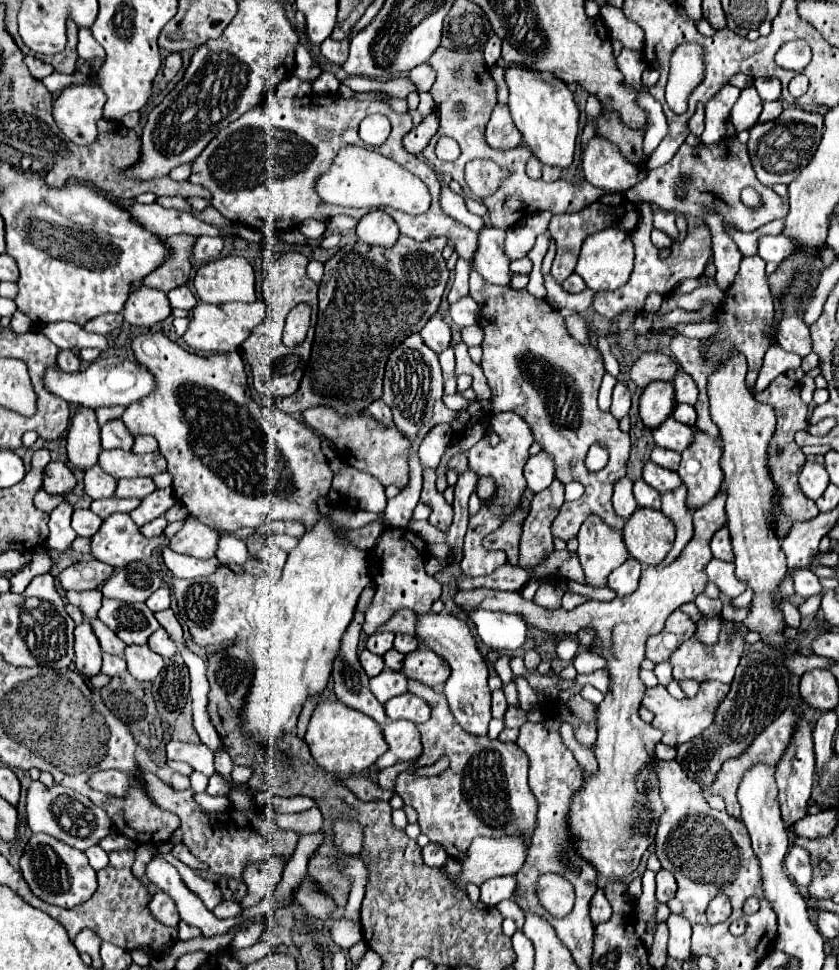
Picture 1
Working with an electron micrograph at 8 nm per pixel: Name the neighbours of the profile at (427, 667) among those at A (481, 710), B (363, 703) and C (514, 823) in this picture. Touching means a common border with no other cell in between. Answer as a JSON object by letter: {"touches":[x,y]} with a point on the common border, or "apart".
{"A":{"touches":[444,659]},"B":"apart","C":{"touches":[419,681]}}

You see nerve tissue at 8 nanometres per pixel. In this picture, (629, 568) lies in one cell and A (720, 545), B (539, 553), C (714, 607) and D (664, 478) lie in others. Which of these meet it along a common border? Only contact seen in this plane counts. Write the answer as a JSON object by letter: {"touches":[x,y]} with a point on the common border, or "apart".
{"A":"apart","B":"apart","C":"apart","D":"apart"}

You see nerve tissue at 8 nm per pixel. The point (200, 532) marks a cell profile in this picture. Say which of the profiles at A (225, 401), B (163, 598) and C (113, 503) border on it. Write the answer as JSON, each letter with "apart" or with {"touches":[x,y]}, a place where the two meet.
{"A":{"touches":[201,521]},"B":"apart","C":"apart"}

